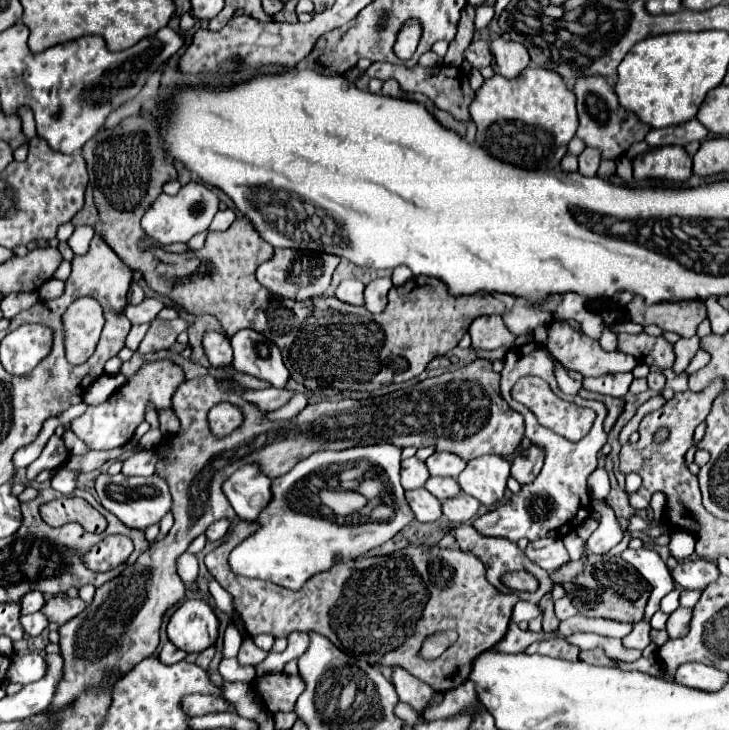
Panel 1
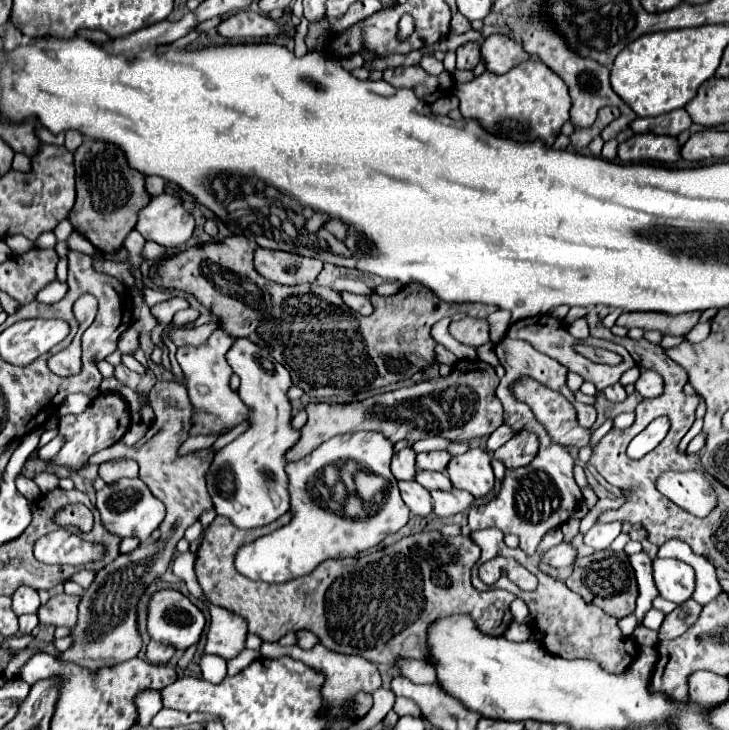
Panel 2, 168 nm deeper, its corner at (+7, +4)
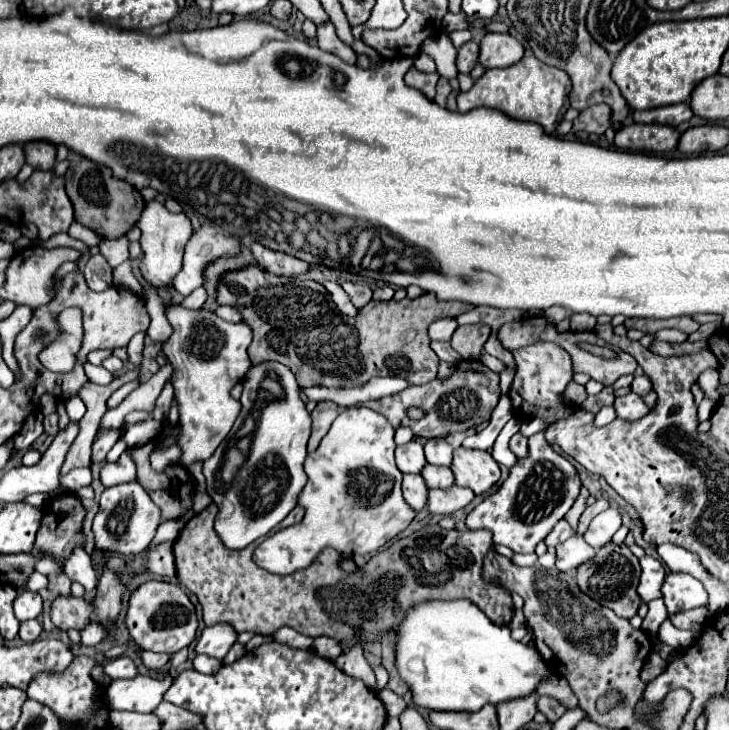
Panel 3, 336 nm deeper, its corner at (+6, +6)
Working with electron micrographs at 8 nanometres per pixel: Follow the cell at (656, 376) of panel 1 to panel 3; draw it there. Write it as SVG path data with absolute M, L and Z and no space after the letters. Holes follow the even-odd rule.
M645 374L643 376L635 376L635 380L631 384L631 392L635 392L637 396L645 396L651 390L653 390L653 384L651 384L651 380Z

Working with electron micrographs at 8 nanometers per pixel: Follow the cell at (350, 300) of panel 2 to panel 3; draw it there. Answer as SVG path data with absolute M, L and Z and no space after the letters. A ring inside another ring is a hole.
M323 282L323 286L327 288L327 292L331 294L331 300L337 304L337 308L347 314L347 316L357 316L357 308L351 304L349 296L343 292L343 288L337 284L337 282Z

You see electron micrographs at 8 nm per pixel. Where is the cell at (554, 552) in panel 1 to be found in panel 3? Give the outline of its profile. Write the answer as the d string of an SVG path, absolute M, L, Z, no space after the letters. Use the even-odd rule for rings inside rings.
M571 536L569 540L565 540L563 544L557 546L555 566L561 572L569 572L569 570L575 570L577 566L585 564L593 556L595 556L595 550L583 540L583 536Z

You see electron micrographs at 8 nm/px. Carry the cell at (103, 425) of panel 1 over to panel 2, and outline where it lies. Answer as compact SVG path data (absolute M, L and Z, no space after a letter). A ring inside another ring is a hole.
M98 394L82 414L66 414L60 418L58 432L66 438L66 444L56 454L54 464L80 468L88 460L88 456L118 442L126 434L128 426L130 426L130 412L126 402L118 394Z

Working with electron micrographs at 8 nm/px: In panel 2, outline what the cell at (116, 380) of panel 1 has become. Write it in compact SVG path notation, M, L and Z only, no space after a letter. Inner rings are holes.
M70 394L70 396L62 402L58 414L60 414L60 416L64 416L64 414L80 414L80 412L90 404L90 400L92 400L92 398L90 398L88 394Z

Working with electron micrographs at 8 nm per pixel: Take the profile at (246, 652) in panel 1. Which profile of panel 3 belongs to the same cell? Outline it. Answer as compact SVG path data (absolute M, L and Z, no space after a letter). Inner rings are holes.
M215 624L211 628L203 628L195 652L223 660L229 648L235 644L235 640L237 632L229 624Z

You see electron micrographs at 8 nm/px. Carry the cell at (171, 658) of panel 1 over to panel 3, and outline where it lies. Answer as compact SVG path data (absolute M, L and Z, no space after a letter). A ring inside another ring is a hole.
M143 652L141 660L149 670L161 670L167 666L169 656L167 654L155 654L155 652Z

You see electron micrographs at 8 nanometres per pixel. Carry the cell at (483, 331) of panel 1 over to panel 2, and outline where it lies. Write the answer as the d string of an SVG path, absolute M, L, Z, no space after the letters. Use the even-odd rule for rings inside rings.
M464 318L450 324L450 334L468 346L482 346L490 342L490 326L484 318Z

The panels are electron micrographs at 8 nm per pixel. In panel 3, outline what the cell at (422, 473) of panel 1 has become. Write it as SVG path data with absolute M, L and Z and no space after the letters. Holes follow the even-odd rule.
M411 440L411 442L407 442L405 446L397 446L397 450L395 450L395 460L397 460L397 468L399 468L401 472L419 474L421 468L427 464L425 452L423 452L423 442Z

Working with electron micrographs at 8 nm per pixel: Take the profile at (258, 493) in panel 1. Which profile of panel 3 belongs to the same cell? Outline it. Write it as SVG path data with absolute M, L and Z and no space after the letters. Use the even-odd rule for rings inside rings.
M267 362L259 366L251 366L243 380L243 396L241 396L241 412L231 428L229 436L221 442L215 454L203 462L203 476L207 480L207 494L219 506L219 514L215 516L213 528L221 538L223 546L229 550L241 550L253 540L267 536L295 506L297 496L307 484L307 476L303 472L303 462L307 456L307 442L311 436L311 414L307 412L295 376L283 364Z

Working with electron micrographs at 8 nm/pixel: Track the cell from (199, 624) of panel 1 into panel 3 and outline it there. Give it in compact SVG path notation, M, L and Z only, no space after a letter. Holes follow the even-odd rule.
M149 580L131 594L125 624L131 638L141 650L165 652L171 656L195 640L197 614L189 596L177 584L163 580Z

